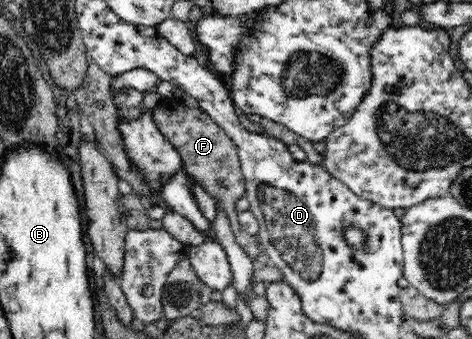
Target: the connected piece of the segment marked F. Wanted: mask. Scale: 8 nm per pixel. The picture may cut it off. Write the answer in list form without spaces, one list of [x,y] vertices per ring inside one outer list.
[[[182,102],[176,104],[174,108],[153,109],[153,119],[160,133],[179,152],[182,158],[183,171],[204,188],[204,191],[220,205],[220,209],[228,217],[236,243],[252,259],[254,266],[259,267],[256,257],[258,254],[265,254],[264,249],[259,249],[259,236],[244,232],[240,228],[240,221],[238,221],[237,201],[245,197],[246,185],[241,172],[237,147],[230,136],[227,136],[220,125],[216,124],[209,114],[197,105],[191,107]]]

